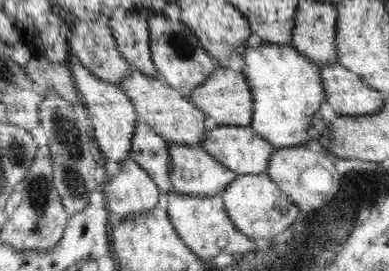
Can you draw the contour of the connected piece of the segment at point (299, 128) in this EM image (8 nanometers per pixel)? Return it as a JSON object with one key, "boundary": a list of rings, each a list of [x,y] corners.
{"boundary":[[[261,41],[257,48],[246,46],[243,59],[243,74],[252,88],[253,115],[251,127],[276,149],[305,146],[313,141],[307,129],[326,99],[319,66],[297,51],[293,45],[277,45]]]}

